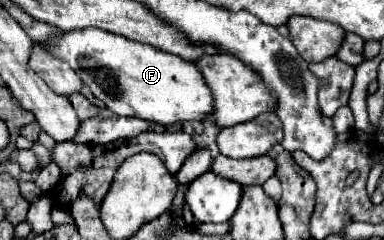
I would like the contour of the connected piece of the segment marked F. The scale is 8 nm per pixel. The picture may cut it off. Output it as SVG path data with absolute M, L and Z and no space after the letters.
M99 29L63 33L61 37L45 41L43 47L69 63L81 81L91 87L91 93L117 115L175 125L183 121L203 121L215 111L211 89L203 81L197 65L179 55L163 53L151 45L127 41L125 37Z

